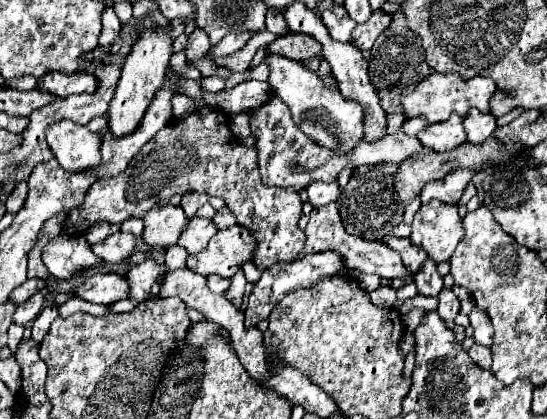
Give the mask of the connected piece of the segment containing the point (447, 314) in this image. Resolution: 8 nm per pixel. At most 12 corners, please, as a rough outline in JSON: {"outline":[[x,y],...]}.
{"outline":[[442,289],[438,315],[446,323],[460,311],[456,295]]}

